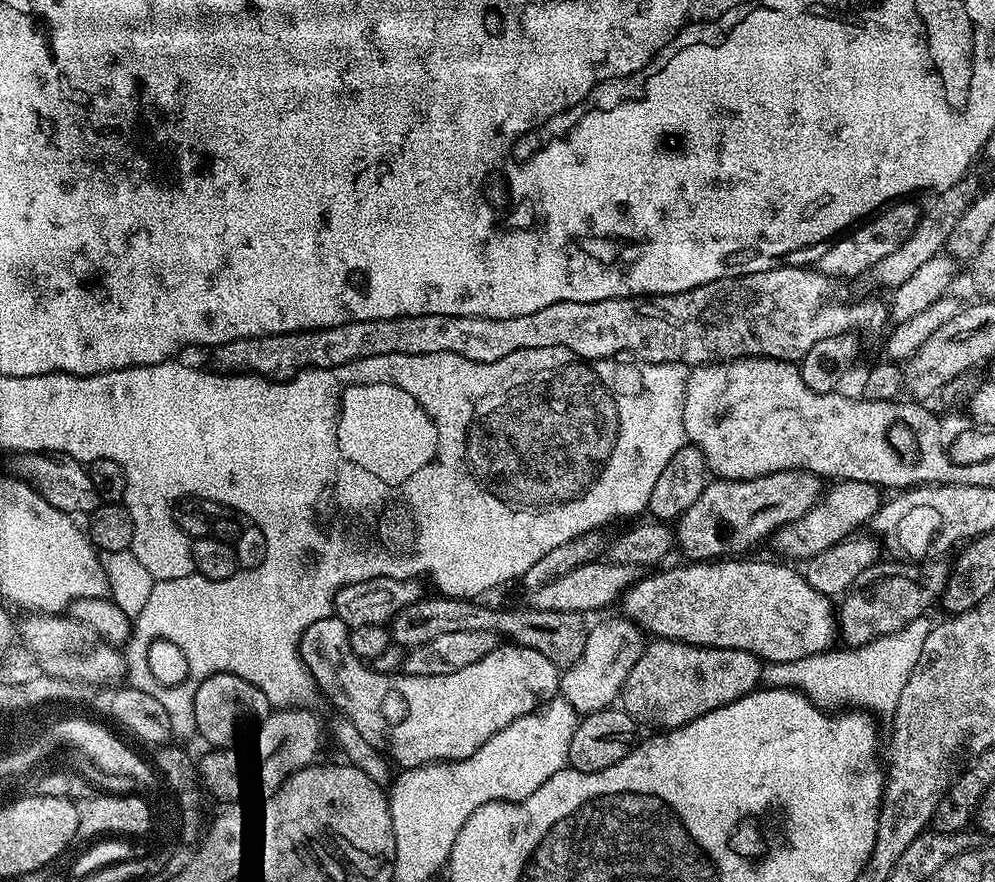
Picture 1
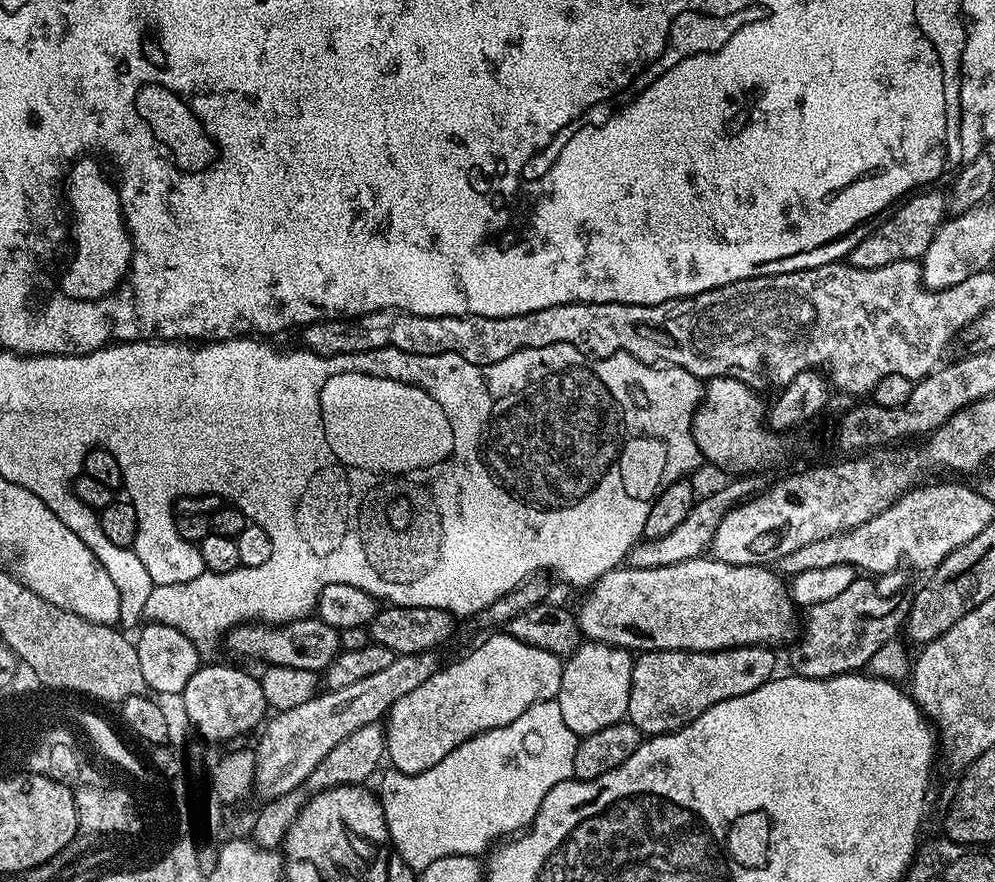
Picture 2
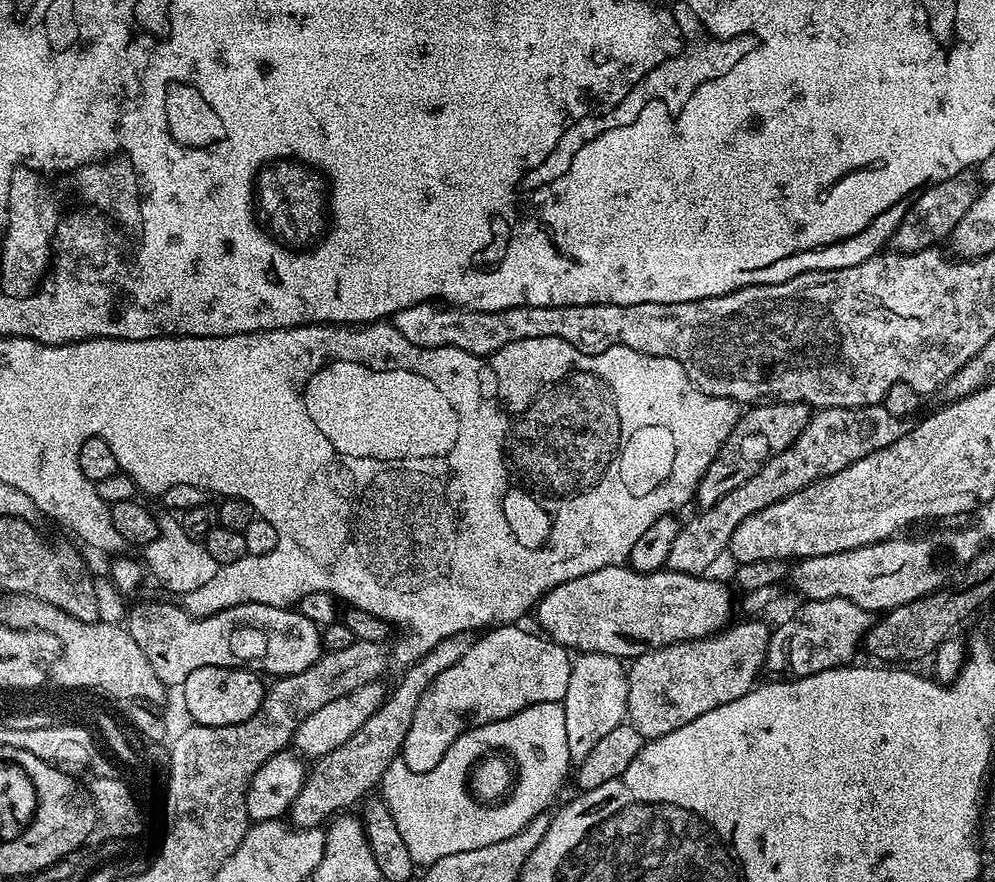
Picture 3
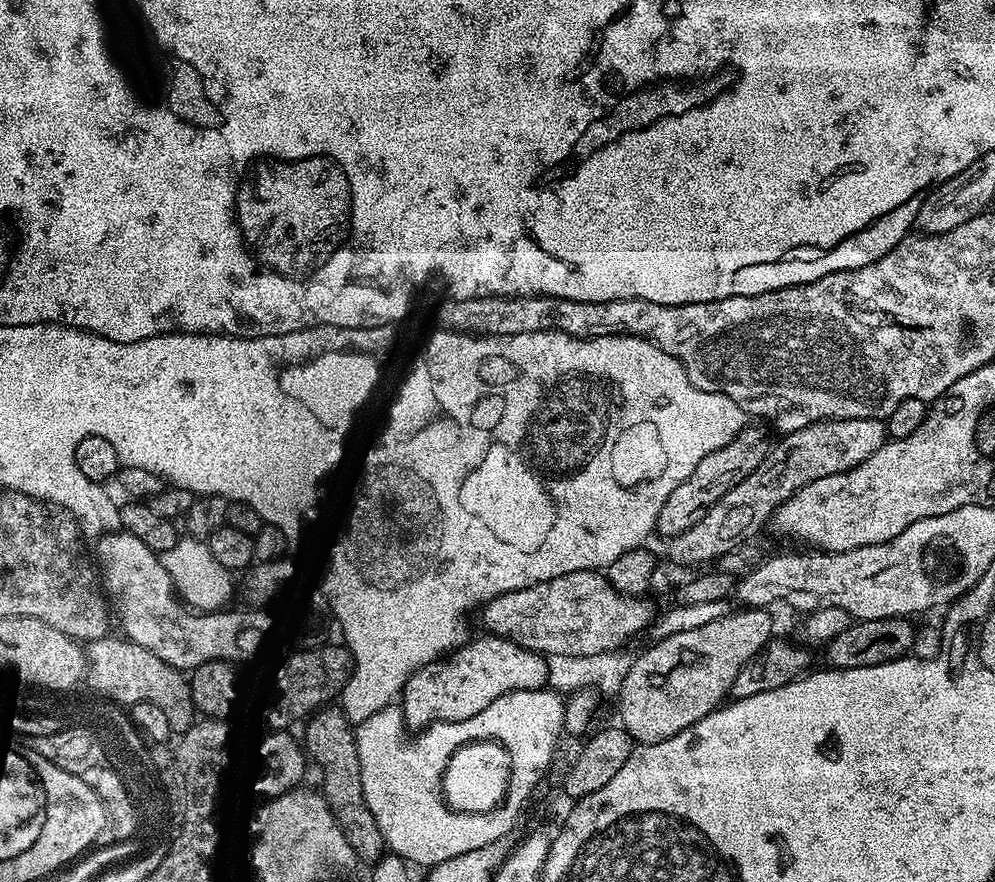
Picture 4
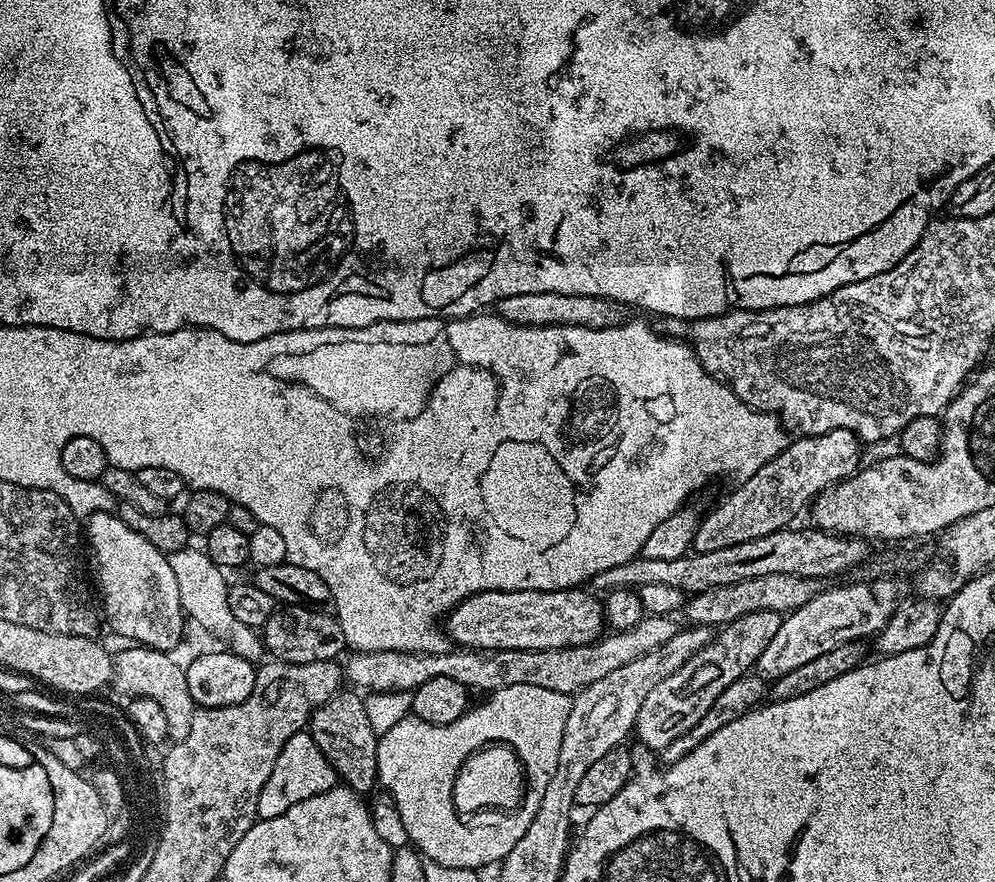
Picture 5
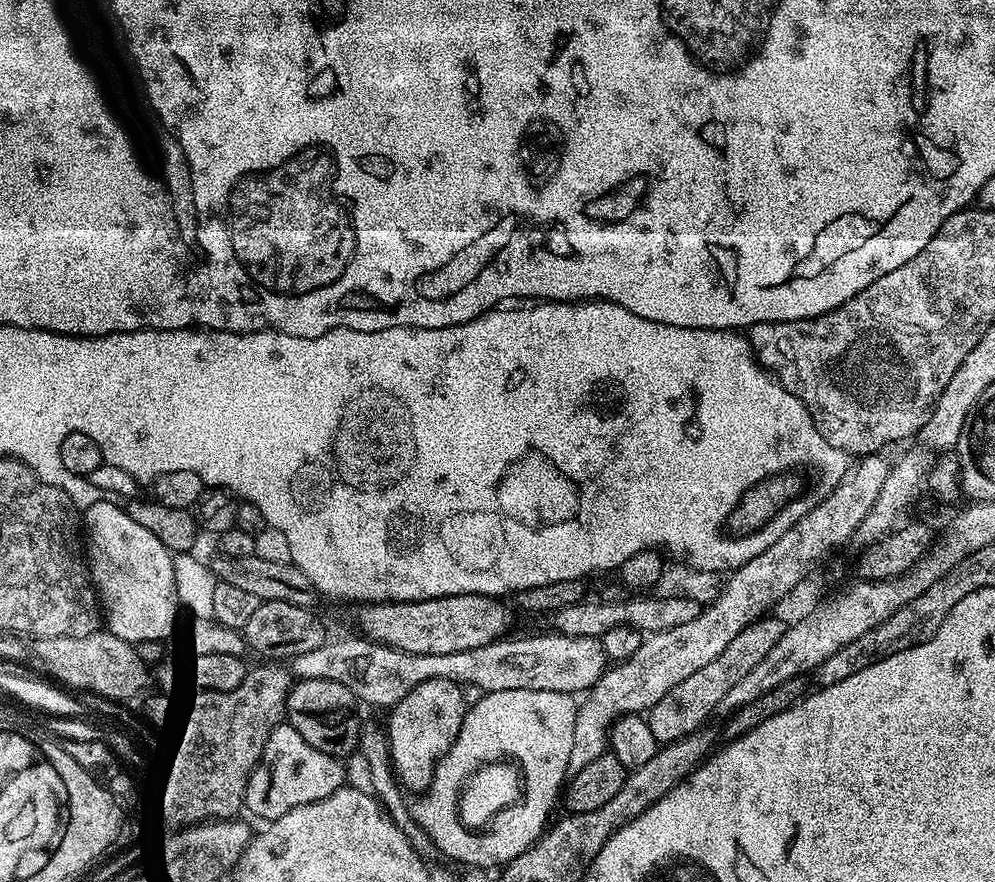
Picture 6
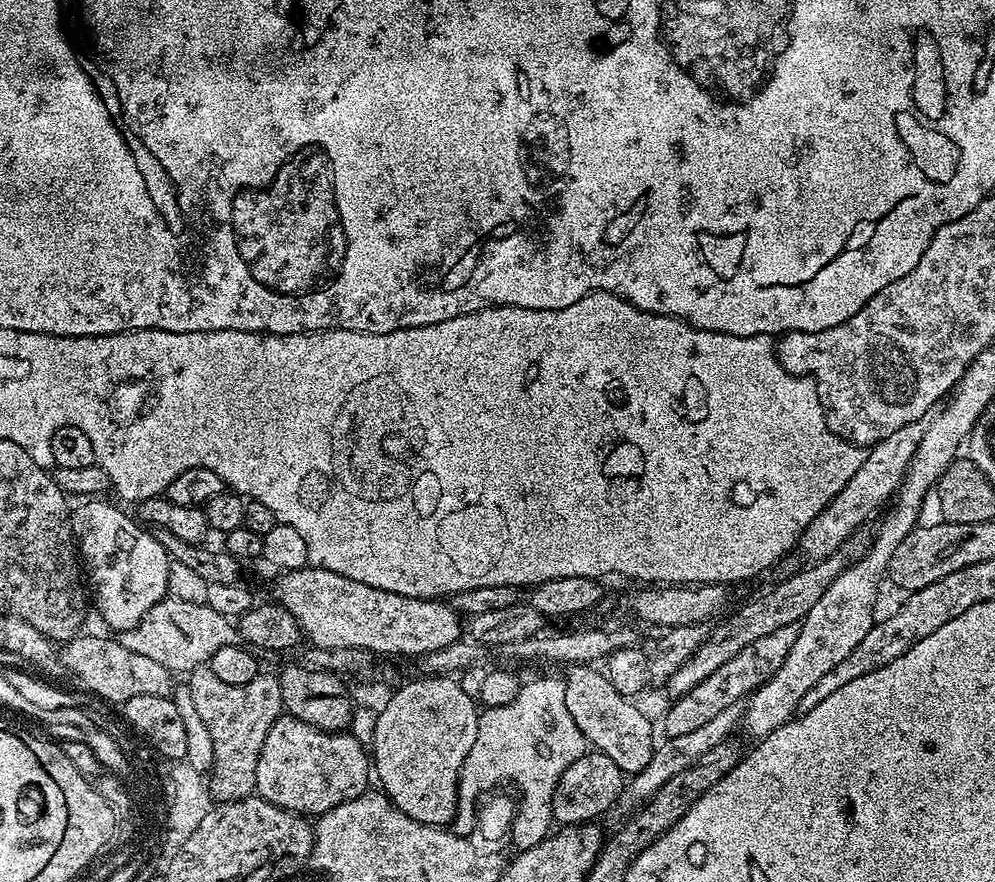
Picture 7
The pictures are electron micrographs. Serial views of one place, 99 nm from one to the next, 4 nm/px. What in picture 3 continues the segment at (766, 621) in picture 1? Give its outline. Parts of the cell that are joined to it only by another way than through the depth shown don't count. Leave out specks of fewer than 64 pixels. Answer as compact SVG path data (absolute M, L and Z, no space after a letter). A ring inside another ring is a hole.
M619 564L606 566L547 592L536 605L534 617L543 635L569 650L635 658L655 648L712 636L733 619L727 586L708 578L667 570L635 572Z

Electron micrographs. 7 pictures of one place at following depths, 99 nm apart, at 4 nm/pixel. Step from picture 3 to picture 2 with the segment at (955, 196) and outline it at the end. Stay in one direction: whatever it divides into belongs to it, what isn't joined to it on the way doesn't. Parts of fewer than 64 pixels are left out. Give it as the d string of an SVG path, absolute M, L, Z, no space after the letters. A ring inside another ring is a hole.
M920 190L909 195L889 215L885 224L878 225L869 236L862 238L862 242L858 242L858 246L854 246L852 253L846 257L847 263L862 270L874 270L878 266L890 266L890 262L919 261L923 258L930 242L934 242L934 234L938 234L950 212L949 197L936 191L940 190Z

